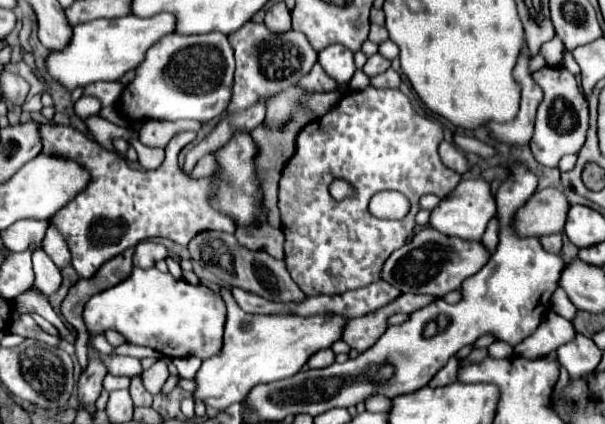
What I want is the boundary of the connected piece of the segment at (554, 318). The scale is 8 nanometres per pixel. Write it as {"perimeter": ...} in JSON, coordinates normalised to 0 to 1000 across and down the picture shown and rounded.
{"perimeter":[[[907,731],[891,764],[888,783],[874,797],[868,797],[861,811],[851,816],[851,840],[861,844],[894,844],[907,830],[917,830],[927,811],[937,811],[954,792],[947,764],[934,750],[927,750],[921,736]]]}

